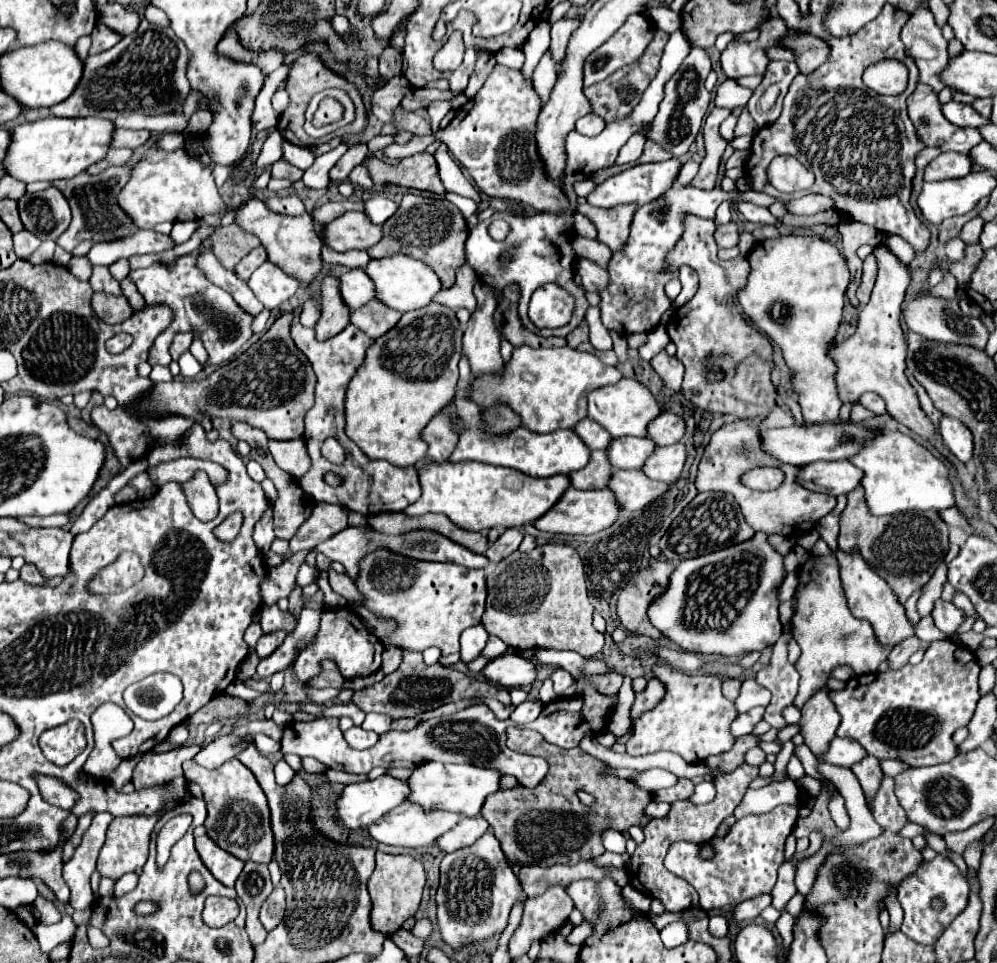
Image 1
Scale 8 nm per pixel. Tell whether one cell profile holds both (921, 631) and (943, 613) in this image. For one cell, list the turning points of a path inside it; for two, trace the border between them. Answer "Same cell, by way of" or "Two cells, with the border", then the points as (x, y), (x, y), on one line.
Two cells, with the border (930, 616), (933, 618), (935, 625), (943, 633), (945, 633), (945, 635), (951, 637)

